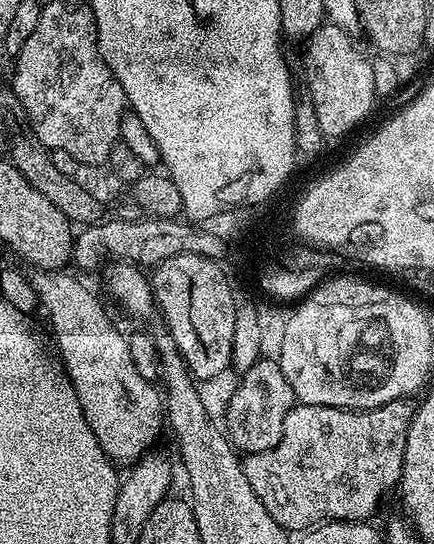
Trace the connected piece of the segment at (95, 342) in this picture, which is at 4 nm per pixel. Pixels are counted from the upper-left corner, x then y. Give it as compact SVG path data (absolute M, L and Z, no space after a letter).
M35 269L30 272L29 278L39 298L39 307L51 314L51 331L55 334L55 343L59 346L60 357L63 358L62 370L85 413L85 421L89 421L89 429L93 429L108 459L119 465L134 464L154 448L151 446L158 441L159 430L164 430L165 403L161 398L160 388L152 380L137 373L133 357L129 357L128 336L122 335L115 328L115 323L107 316L102 301L81 280L74 279L73 276L66 275L67 273L63 269L58 271Z

